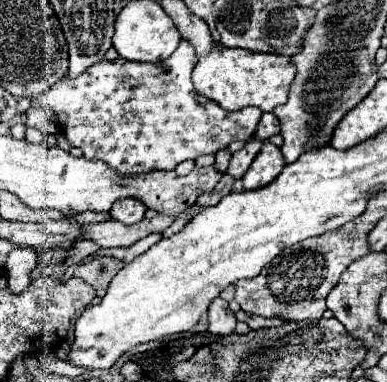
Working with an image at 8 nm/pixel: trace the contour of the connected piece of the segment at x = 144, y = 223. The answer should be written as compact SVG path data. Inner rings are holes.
M155 216L151 220L141 220L139 224L133 226L125 226L119 224L117 220L107 220L107 222L99 222L99 224L87 224L85 226L85 234L81 240L89 238L93 242L97 242L101 248L129 248L133 246L137 240L155 234L155 232L163 232L165 228L169 228L175 222L177 216Z

